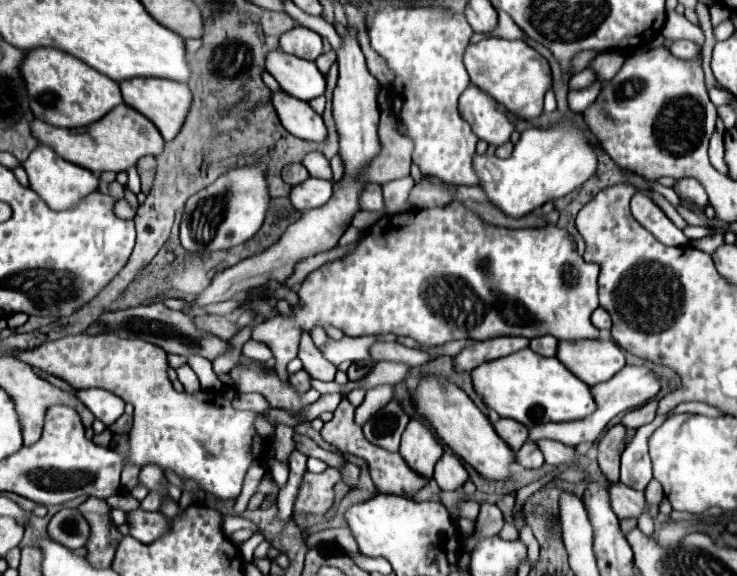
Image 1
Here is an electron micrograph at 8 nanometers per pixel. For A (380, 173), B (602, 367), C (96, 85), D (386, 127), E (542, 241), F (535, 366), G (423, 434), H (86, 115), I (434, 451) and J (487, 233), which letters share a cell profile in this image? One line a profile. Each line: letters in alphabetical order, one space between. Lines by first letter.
A D
B
C H
E J
F
G I

